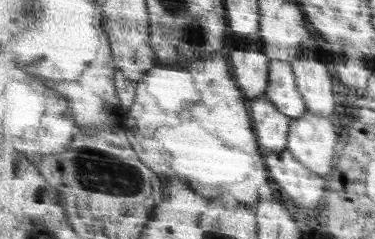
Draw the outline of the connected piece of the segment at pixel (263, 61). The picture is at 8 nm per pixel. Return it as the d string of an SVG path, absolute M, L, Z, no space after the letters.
M240 49L231 53L235 77L250 101L260 98L269 90L271 63L263 49Z

